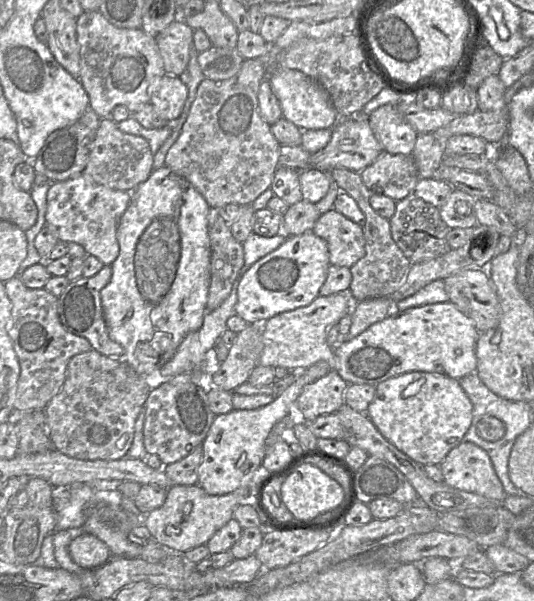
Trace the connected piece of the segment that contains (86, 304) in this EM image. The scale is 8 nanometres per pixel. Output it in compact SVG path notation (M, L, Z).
M104 265L92 277L80 277L71 281L58 297L58 315L68 332L86 338L97 352L112 358L123 358L123 347L109 336L101 304L100 291L109 283L111 276L111 266Z

